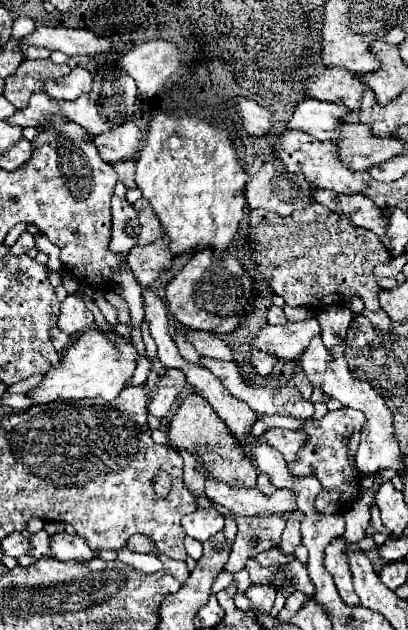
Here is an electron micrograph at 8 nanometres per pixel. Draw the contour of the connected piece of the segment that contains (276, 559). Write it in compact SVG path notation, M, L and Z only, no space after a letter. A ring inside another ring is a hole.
M270 549L270 551L264 551L256 557L258 563L262 563L262 566L269 567L272 565L284 565L284 563L289 563L290 557L280 553L278 549Z

